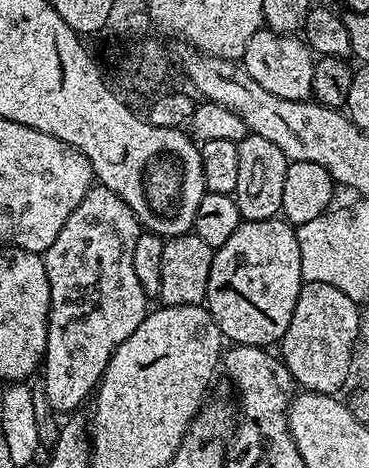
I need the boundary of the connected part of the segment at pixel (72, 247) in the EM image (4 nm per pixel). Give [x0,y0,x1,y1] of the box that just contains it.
[41,184,149,415]

